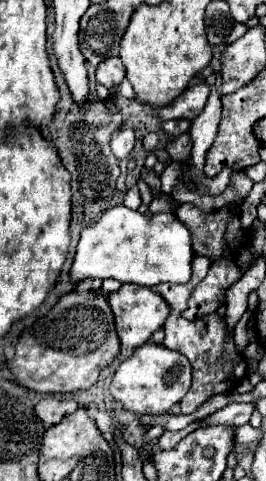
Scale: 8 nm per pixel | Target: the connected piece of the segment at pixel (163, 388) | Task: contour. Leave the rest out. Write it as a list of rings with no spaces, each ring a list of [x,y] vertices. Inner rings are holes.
[[[146,342],[144,346],[136,348],[134,354],[124,360],[110,384],[112,396],[124,404],[126,410],[132,410],[136,414],[164,414],[168,412],[176,402],[182,400],[182,396],[188,392],[188,386],[192,382],[192,368],[186,356],[180,352],[172,352],[160,344]]]

